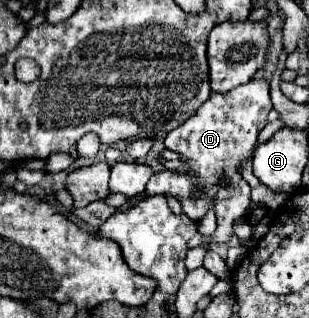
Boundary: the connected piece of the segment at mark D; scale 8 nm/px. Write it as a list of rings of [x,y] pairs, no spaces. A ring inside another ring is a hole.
[[[248,81],[238,85],[226,93],[212,93],[210,99],[192,115],[188,117],[178,129],[166,135],[166,149],[174,149],[184,155],[186,163],[192,171],[198,173],[198,185],[192,185],[186,175],[174,177],[156,173],[146,187],[146,197],[152,195],[174,195],[180,203],[184,213],[198,221],[208,209],[214,209],[218,217],[218,227],[214,233],[213,241],[224,243],[232,235],[232,221],[246,215],[250,205],[250,187],[240,177],[238,167],[242,159],[250,155],[256,145],[258,133],[268,123],[268,113],[272,111],[270,91],[266,81]],[[196,195],[198,199],[192,201],[190,197]]]

